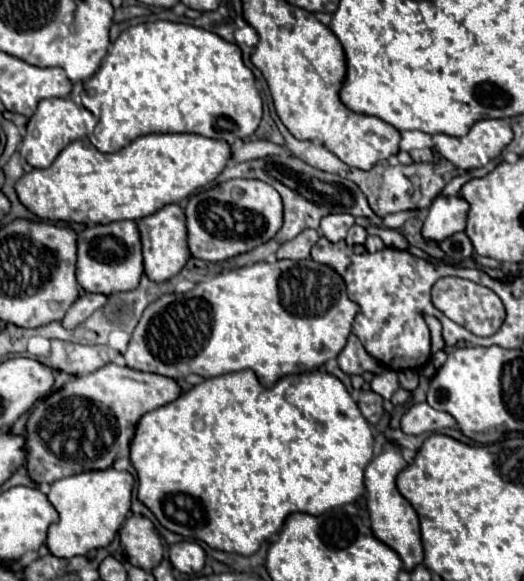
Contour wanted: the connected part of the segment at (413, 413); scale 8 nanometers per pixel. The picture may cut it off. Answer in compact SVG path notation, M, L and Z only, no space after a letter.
M427 402L411 406L405 416L401 418L401 430L405 434L425 434L425 432L435 432L443 428L455 426L455 418L447 412L431 408Z

